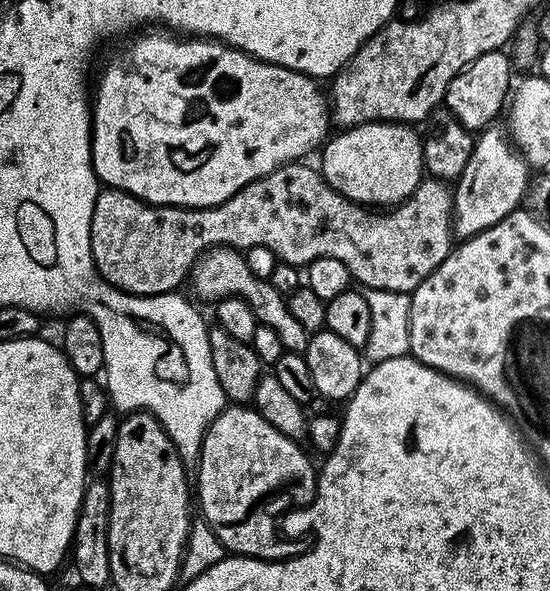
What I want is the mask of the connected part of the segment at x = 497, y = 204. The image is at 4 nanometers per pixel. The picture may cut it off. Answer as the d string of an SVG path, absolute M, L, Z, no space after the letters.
M500 126L483 129L475 137L469 163L454 184L455 235L460 238L476 236L505 220L511 212L521 207L529 183L530 165L514 147L505 129Z

